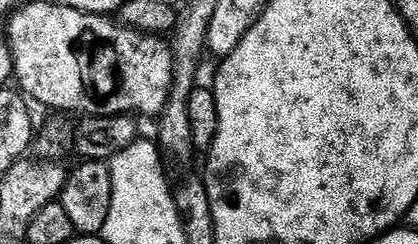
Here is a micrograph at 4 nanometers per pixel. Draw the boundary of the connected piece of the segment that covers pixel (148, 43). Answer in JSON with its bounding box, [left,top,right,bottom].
[91,27,173,117]

